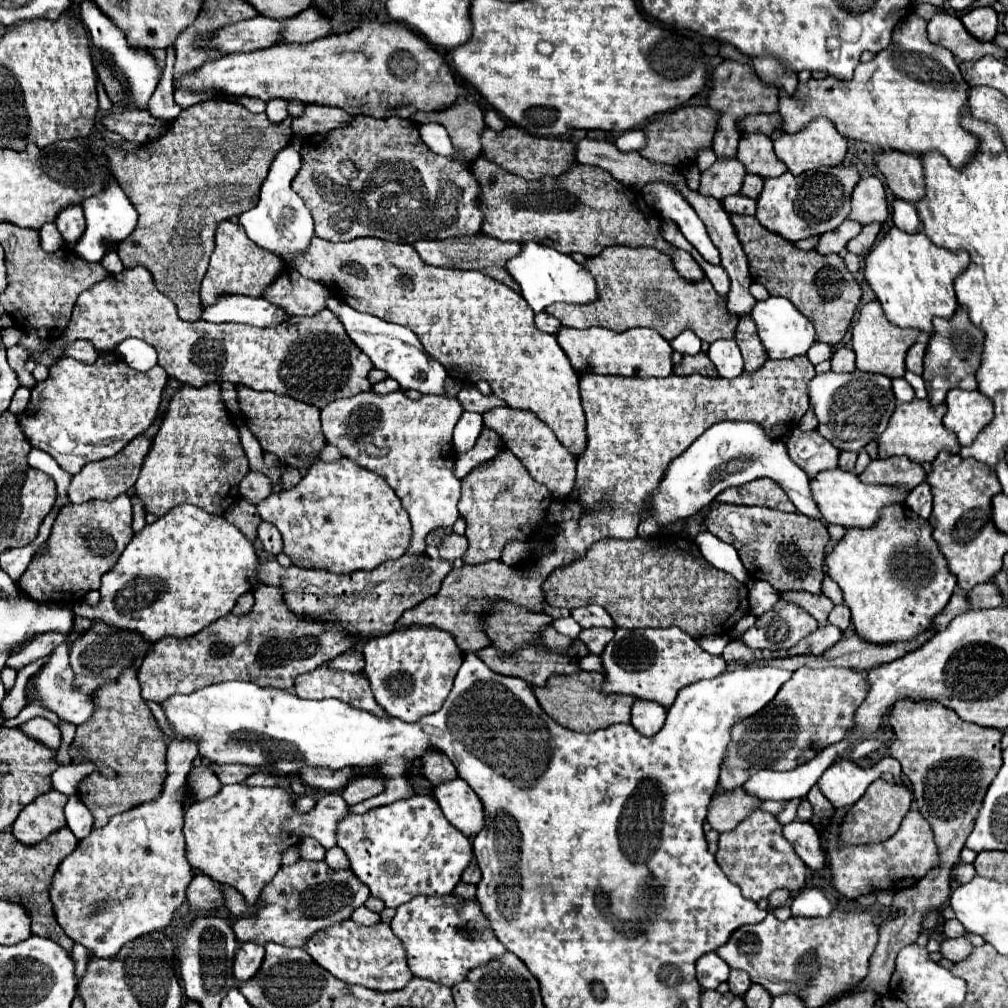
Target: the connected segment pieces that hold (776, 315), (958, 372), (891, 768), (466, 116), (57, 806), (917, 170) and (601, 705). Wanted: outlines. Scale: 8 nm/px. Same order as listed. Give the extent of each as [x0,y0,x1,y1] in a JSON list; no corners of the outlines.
[[751,297,817,359],[923,311,979,405],[819,756,902,809],[411,97,485,159],[13,789,67,845],[875,151,925,203],[535,673,635,731]]

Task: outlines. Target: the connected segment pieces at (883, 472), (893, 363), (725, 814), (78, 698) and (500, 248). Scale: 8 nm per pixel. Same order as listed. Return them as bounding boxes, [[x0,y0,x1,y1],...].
[[859,457,925,489],[853,301,917,379],[707,787,759,833],[25,639,95,725],[415,233,519,291]]

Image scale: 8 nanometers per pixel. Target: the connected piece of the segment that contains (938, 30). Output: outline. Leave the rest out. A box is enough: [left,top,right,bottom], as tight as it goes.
[927,15,1003,61]

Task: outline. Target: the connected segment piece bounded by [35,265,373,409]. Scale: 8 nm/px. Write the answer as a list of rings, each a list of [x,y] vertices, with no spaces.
[[[141,265],[125,269],[119,275],[107,275],[83,291],[73,307],[73,317],[63,337],[49,343],[47,351],[35,361],[51,367],[63,357],[63,345],[67,341],[89,339],[97,351],[111,351],[127,337],[139,337],[153,345],[159,353],[159,365],[169,377],[175,377],[179,383],[191,383],[193,387],[229,381],[255,391],[289,395],[319,409],[333,399],[353,397],[371,389],[367,373],[373,363],[345,335],[337,315],[329,309],[313,317],[287,319],[267,329],[237,323],[215,325],[203,319],[189,323],[179,319],[175,303],[157,291],[151,273]]]

